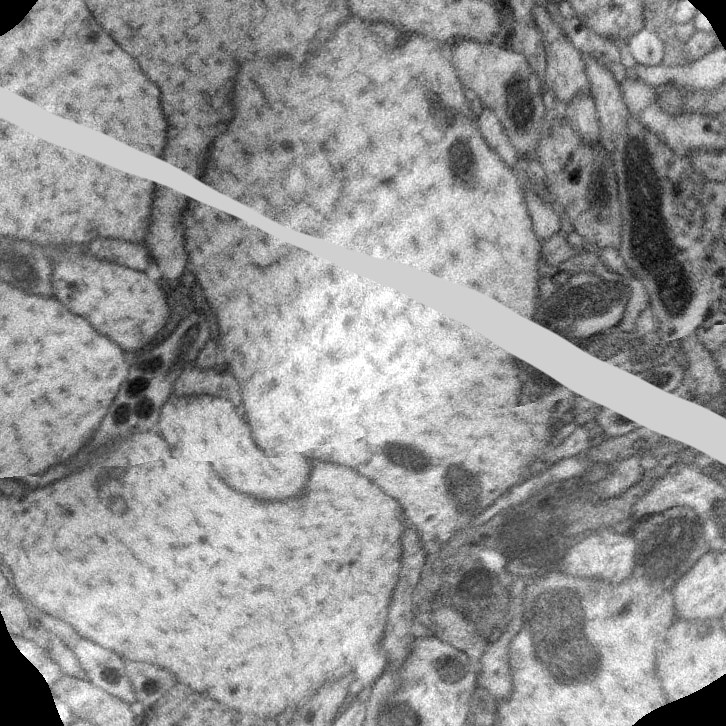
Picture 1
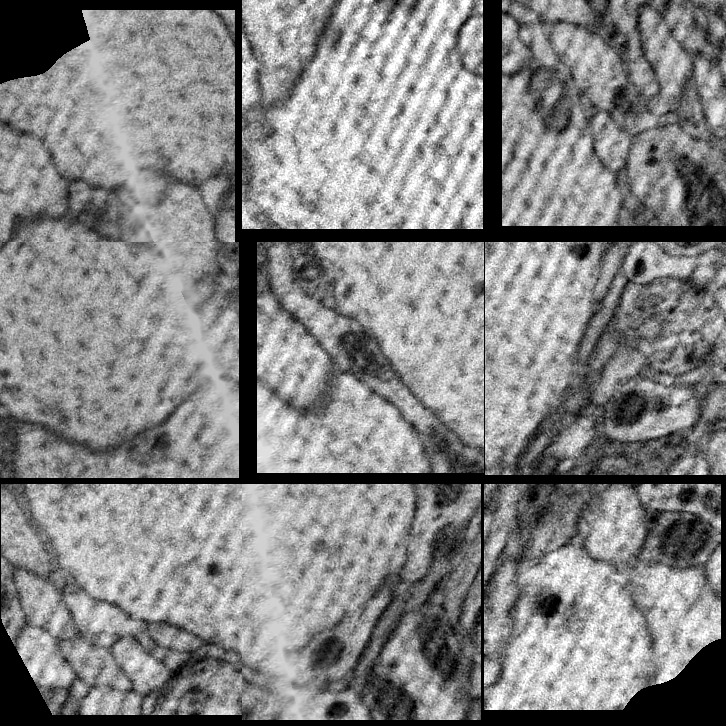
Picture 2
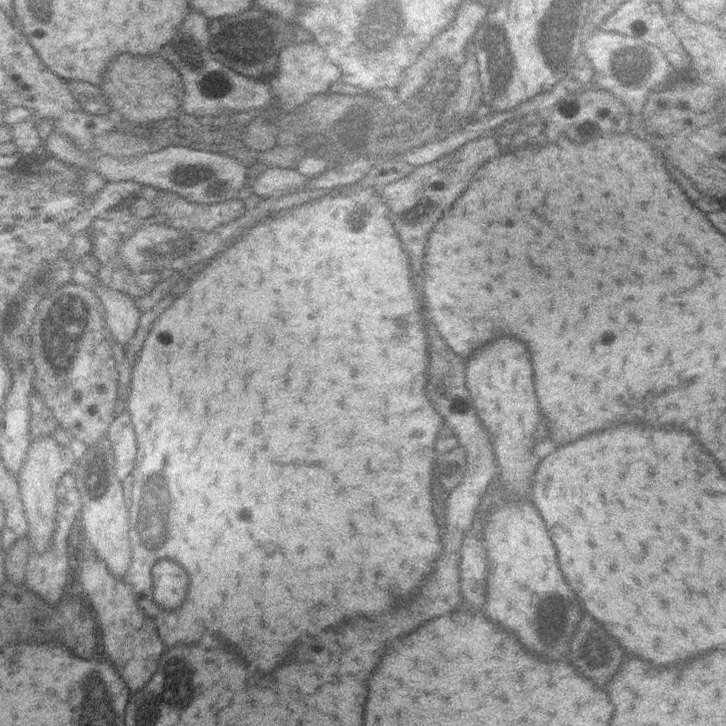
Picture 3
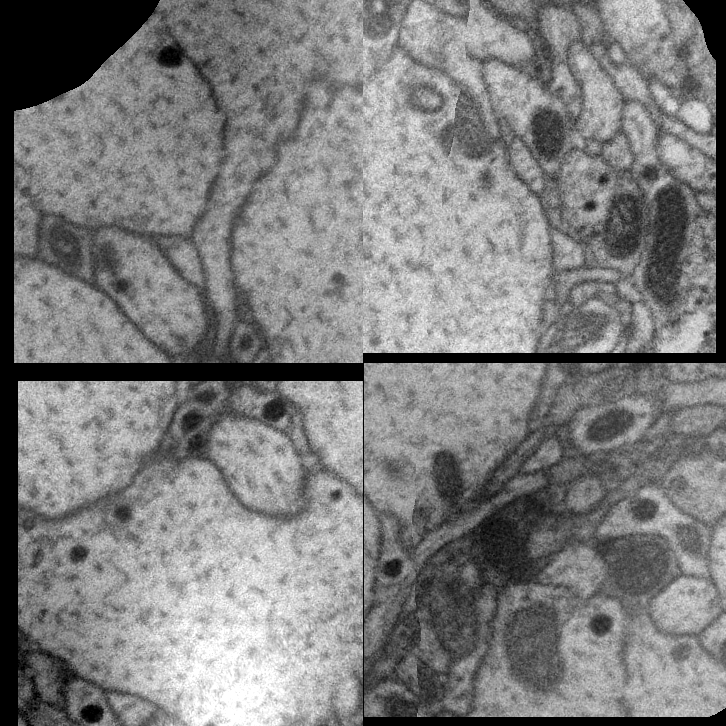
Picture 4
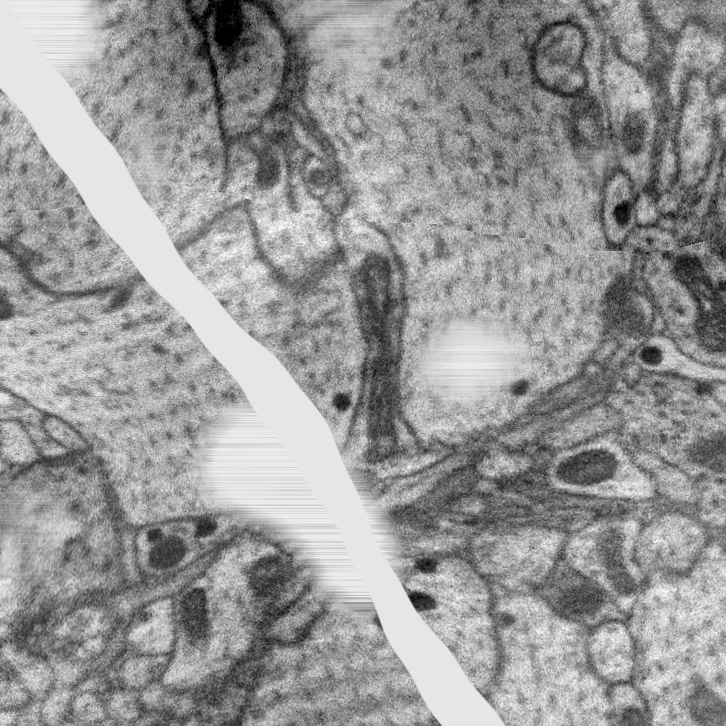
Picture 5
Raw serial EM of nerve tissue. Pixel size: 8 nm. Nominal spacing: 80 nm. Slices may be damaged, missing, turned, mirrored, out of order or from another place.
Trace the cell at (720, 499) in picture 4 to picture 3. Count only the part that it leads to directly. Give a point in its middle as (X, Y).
(143, 87)

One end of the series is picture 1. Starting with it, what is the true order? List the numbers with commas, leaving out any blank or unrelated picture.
1, 4, 3, 2, 5

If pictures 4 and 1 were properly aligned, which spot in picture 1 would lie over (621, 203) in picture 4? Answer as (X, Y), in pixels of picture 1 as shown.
(592, 162)

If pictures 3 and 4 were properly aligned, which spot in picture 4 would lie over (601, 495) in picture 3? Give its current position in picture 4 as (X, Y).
(107, 406)

